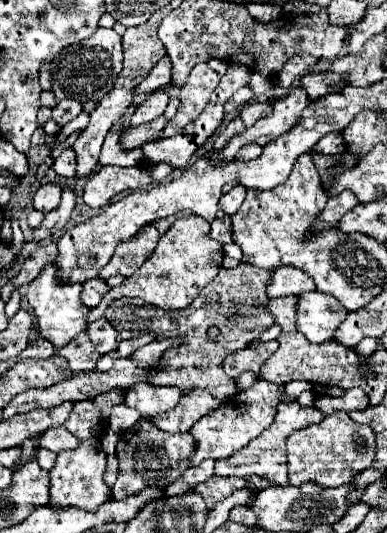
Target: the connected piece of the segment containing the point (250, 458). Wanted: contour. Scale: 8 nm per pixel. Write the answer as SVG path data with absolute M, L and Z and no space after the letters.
M296 380L285 386L285 392L288 394L291 404L280 404L278 412L274 416L274 422L258 436L254 438L254 442L250 442L248 446L244 446L242 450L238 450L234 456L218 460L216 462L216 470L218 476L260 476L260 478L268 478L278 486L286 486L286 438L300 428L306 428L310 424L318 424L324 414L320 414L314 408L304 408L298 404L298 396L306 390L312 389L312 383L304 380Z

